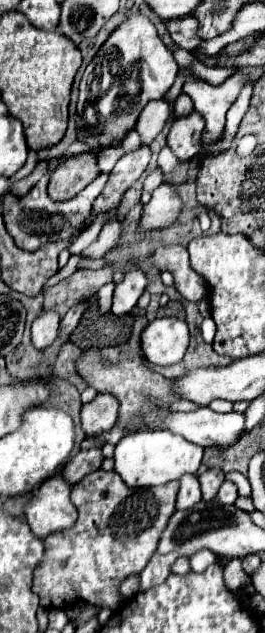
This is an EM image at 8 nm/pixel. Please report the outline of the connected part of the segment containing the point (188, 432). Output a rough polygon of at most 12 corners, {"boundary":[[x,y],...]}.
{"boundary":[[143,405],[149,427],[161,425],[201,447],[229,447],[243,437],[245,413],[201,407],[159,417]]}

